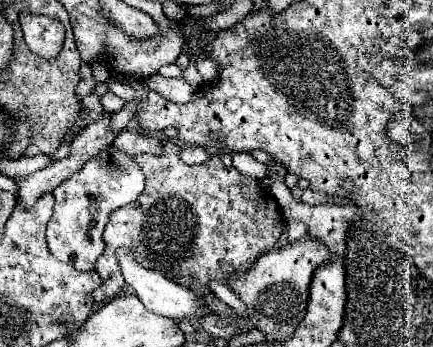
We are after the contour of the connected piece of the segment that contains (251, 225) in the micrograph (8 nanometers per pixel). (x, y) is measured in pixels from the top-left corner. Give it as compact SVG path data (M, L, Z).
M164 141L160 157L156 155L132 157L136 165L140 165L140 169L146 173L146 189L134 203L110 213L110 221L104 231L106 251L104 255L100 255L96 263L96 271L102 277L102 285L92 293L94 303L110 301L112 297L120 295L124 287L122 273L114 259L114 251L118 247L132 249L136 259L144 267L158 269L172 281L180 281L184 285L190 285L192 281L200 281L204 287L208 287L210 279L226 283L230 275L234 275L236 271L246 271L250 265L258 261L258 257L262 257L264 253L276 247L284 231L284 221L276 201L272 197L268 199L268 191L262 191L252 177L242 175L234 167L224 167L218 155L214 155L210 161L202 165L190 167L178 157L178 153L180 153L178 145L174 145L172 141Z

